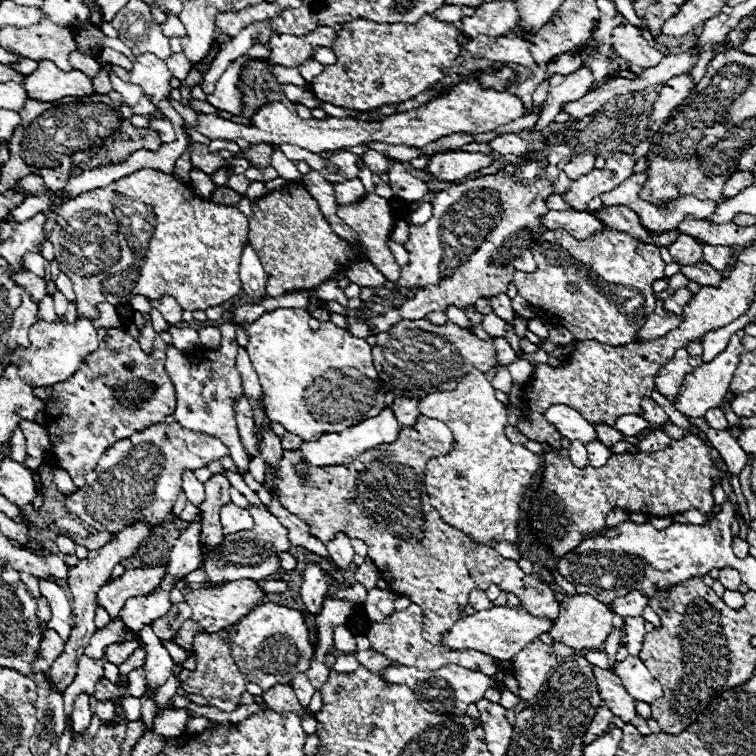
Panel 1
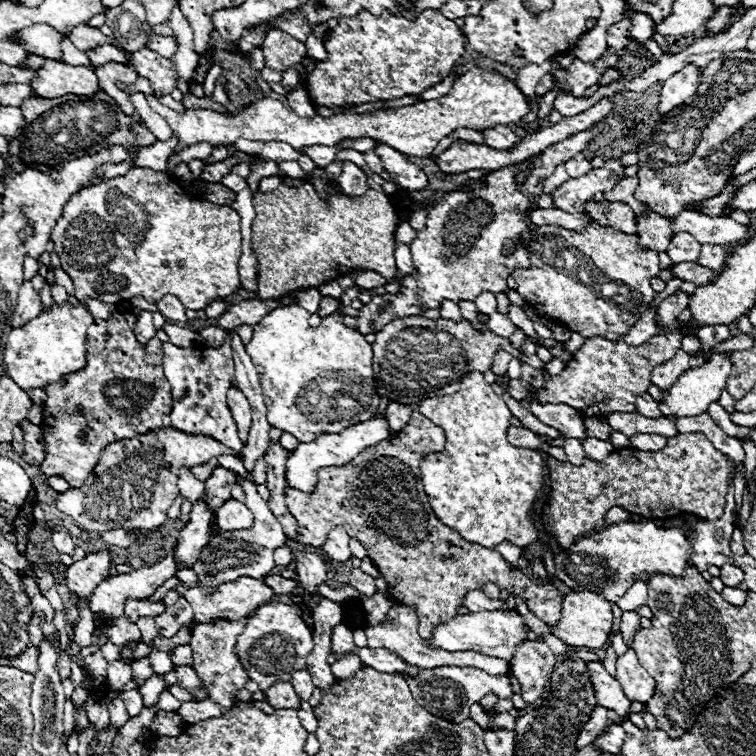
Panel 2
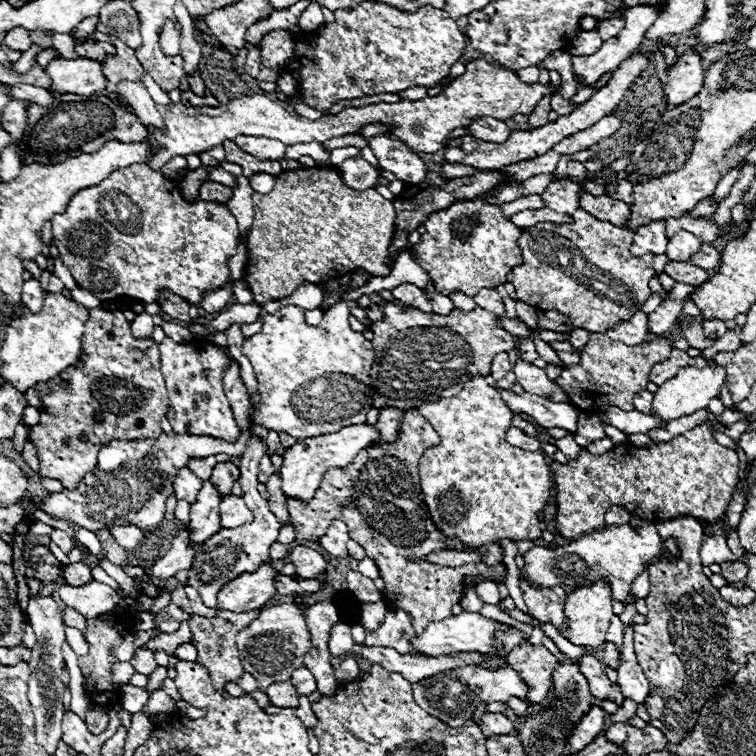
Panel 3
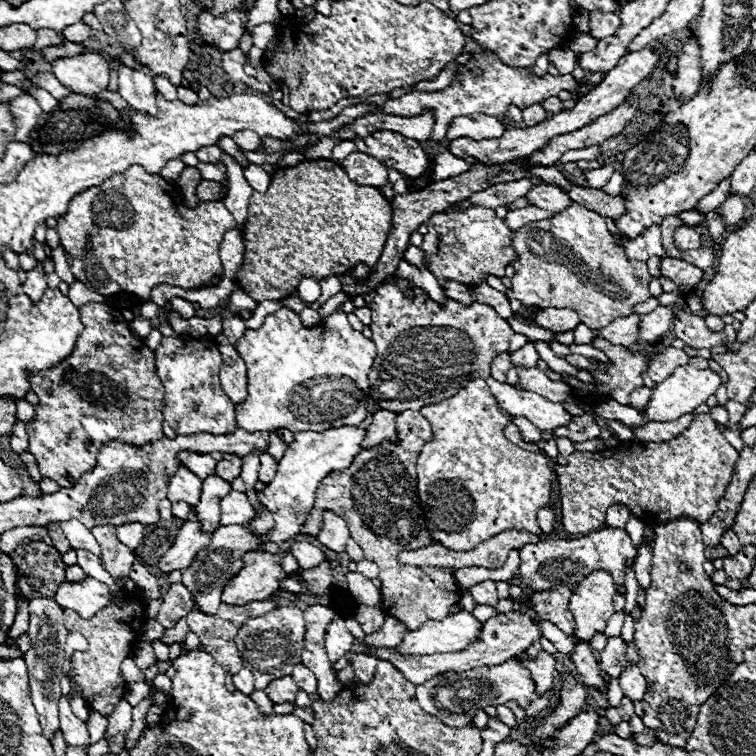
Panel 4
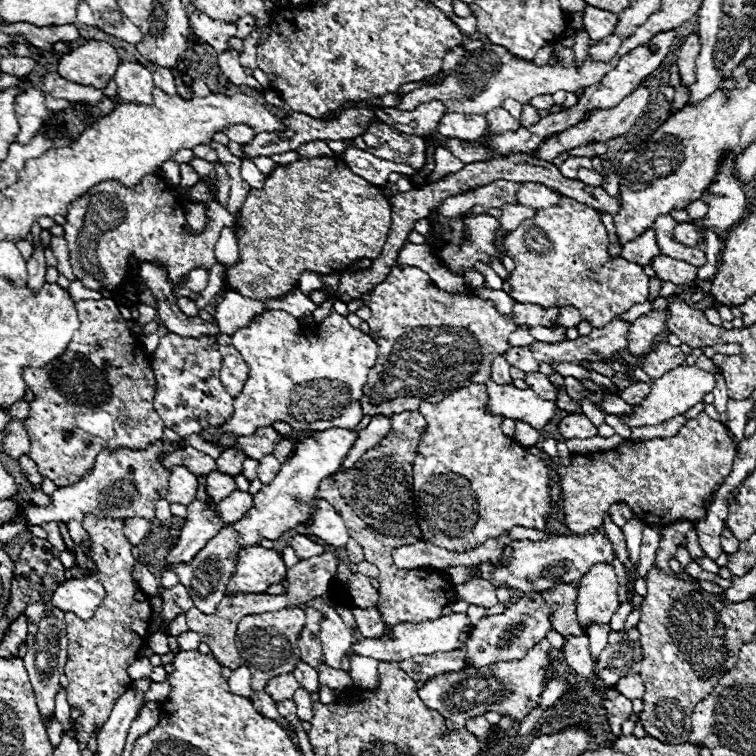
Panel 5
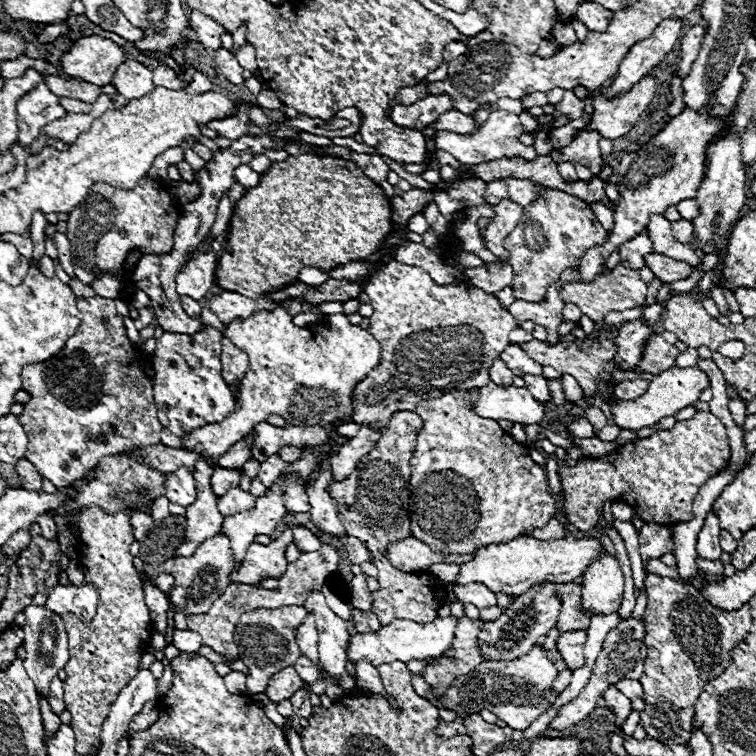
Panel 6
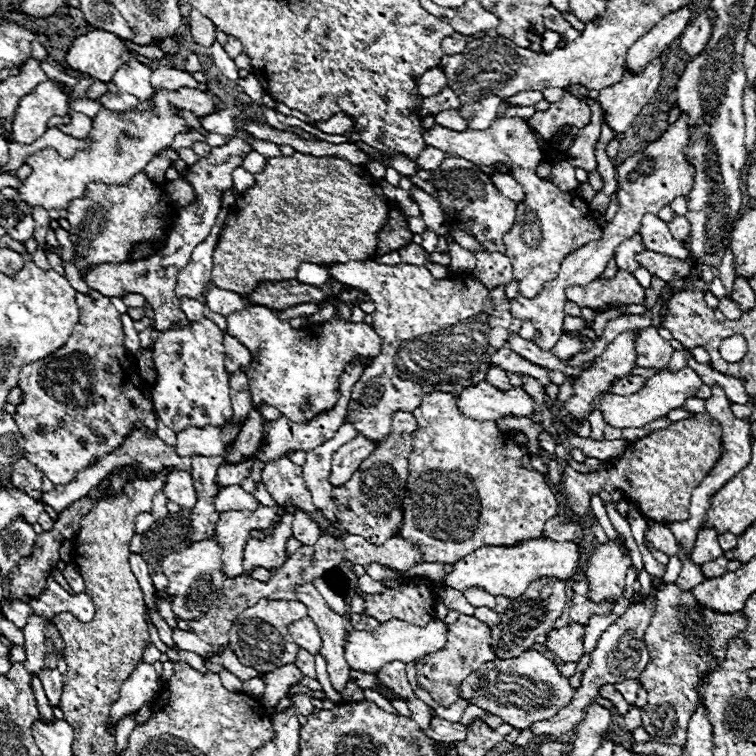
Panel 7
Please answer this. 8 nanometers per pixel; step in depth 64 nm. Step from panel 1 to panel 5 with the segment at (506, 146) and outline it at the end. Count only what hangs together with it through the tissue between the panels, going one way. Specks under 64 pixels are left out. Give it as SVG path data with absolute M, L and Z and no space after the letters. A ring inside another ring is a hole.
M444 114L436 126L436 130L446 138L462 138L462 140L478 140L486 132L484 116L458 116Z

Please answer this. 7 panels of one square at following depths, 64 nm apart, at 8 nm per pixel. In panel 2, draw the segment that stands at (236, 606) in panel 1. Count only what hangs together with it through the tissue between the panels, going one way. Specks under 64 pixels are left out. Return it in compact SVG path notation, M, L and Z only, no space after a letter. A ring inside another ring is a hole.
M242 576L242 578L234 580L234 582L226 582L226 584L218 586L210 596L206 596L206 592L202 588L186 588L182 592L182 596L190 602L196 622L214 622L214 620L220 620L220 618L236 620L236 618L242 618L242 616L250 616L266 600L270 600L274 596L274 590L270 586L266 586L264 578Z

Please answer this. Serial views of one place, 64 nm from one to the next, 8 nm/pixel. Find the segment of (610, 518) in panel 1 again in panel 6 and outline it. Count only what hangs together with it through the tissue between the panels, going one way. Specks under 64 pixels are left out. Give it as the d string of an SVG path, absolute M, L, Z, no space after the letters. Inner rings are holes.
M614 502L612 504L612 516L616 516L618 520L632 520L632 516L634 516L634 510L628 506L628 504L624 504L624 502Z

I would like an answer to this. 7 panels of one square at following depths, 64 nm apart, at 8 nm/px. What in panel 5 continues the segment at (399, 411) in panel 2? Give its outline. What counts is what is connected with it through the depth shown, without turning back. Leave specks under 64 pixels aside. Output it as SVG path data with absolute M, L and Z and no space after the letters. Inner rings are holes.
M374 416L372 422L358 432L358 440L352 444L350 452L346 454L346 460L342 460L340 470L350 470L354 464L362 458L362 454L370 448L374 448L386 434L390 432L390 418L386 416Z

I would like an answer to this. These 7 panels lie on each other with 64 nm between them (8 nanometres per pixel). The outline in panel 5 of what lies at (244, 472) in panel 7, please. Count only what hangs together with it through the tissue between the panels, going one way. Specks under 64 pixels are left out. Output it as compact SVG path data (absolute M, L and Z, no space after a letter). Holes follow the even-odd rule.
M214 470L206 476L206 488L208 488L210 498L218 504L222 498L226 498L236 488L236 484L234 484L232 476L226 476L226 474Z

